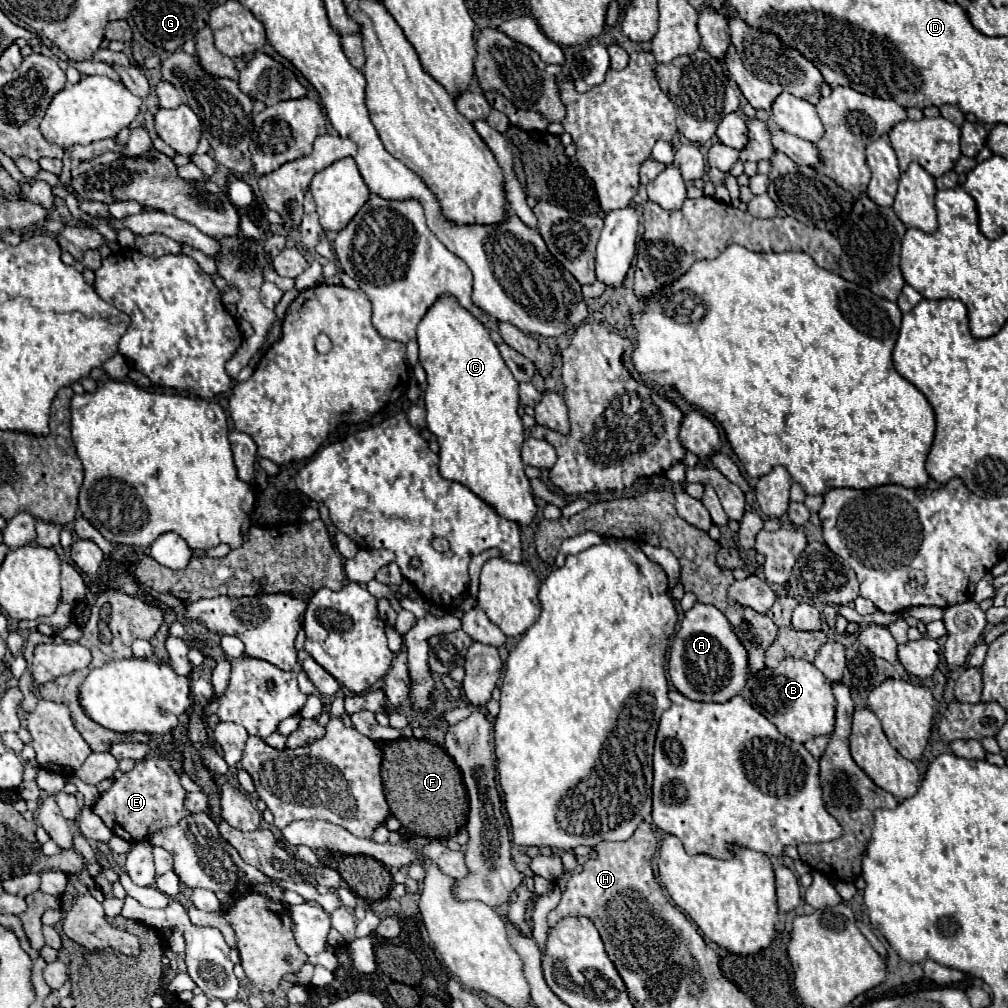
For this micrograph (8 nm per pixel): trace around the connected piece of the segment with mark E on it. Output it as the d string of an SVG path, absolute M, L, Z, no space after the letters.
M168 746L162 750L162 754L136 762L136 766L116 778L112 788L94 804L94 812L104 820L104 824L126 842L140 842L162 828L178 824L184 816L188 816L184 808L186 790L180 786L180 774L170 768L170 760L180 758L180 752L170 752Z

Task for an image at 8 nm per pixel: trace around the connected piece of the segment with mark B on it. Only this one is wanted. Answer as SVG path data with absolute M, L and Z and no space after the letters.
M786 658L778 668L764 668L752 674L744 686L742 698L794 742L806 742L834 730L836 700L832 696L832 686L826 676L806 660Z

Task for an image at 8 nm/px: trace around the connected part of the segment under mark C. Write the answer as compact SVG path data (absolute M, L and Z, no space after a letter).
M442 294L418 324L418 346L420 364L428 376L428 388L424 394L426 422L430 432L438 436L440 444L440 474L446 480L454 480L470 488L484 502L494 506L500 516L528 526L536 516L536 504L520 460L524 426L516 412L518 382L504 364L488 328L482 326L482 322L478 322L466 308L462 308L452 294Z

